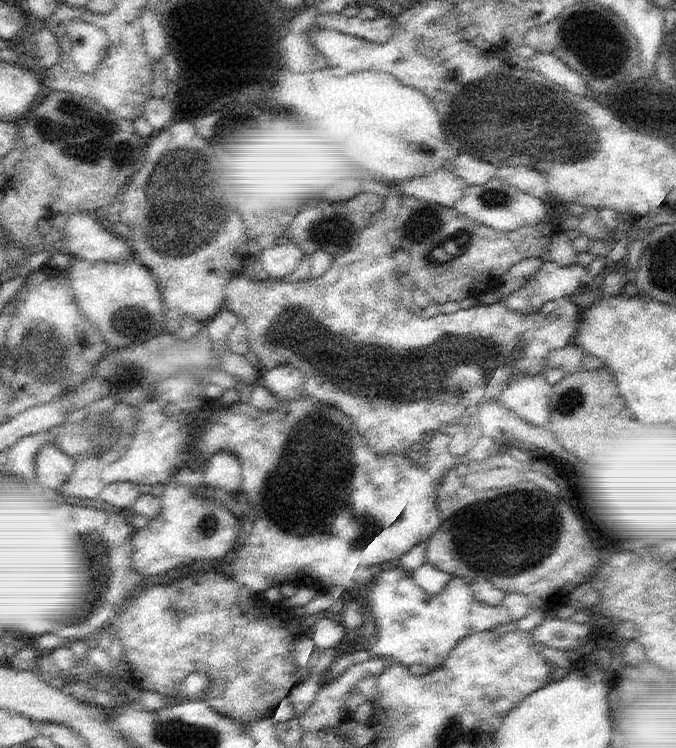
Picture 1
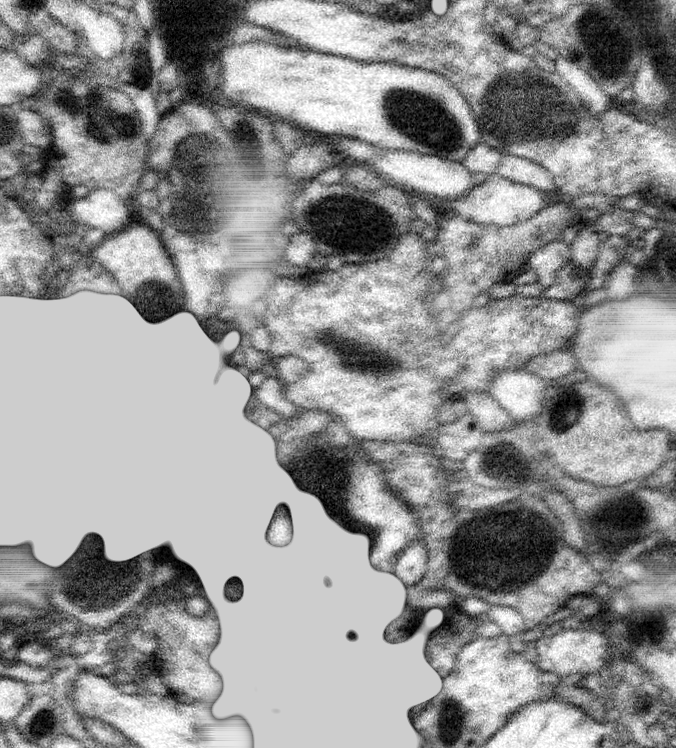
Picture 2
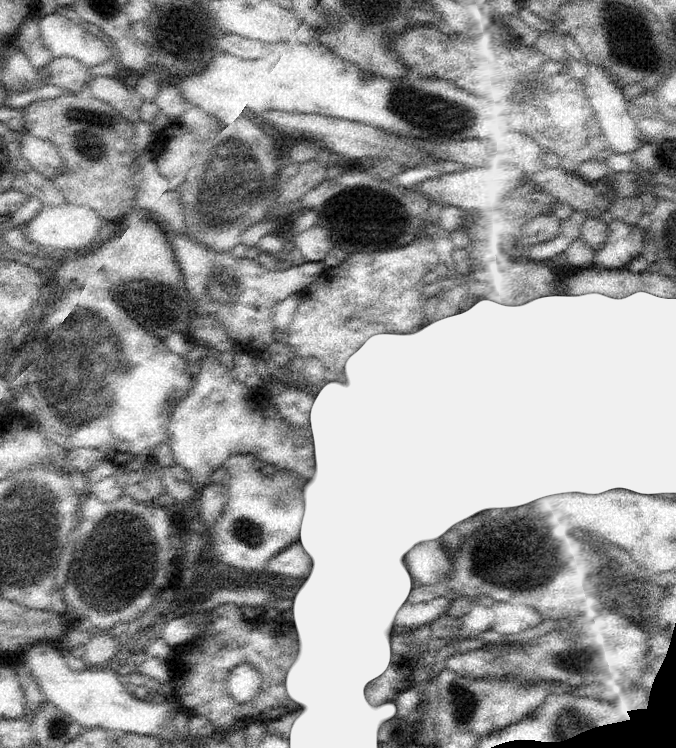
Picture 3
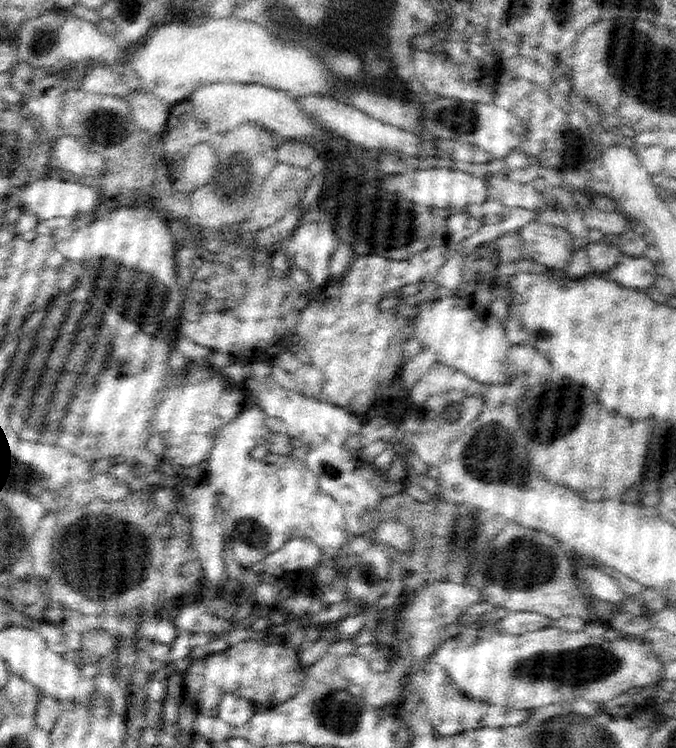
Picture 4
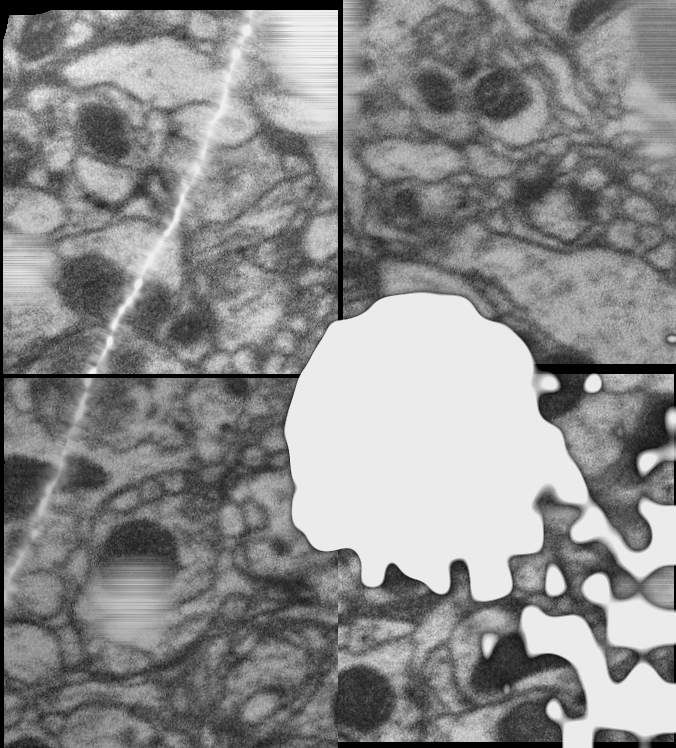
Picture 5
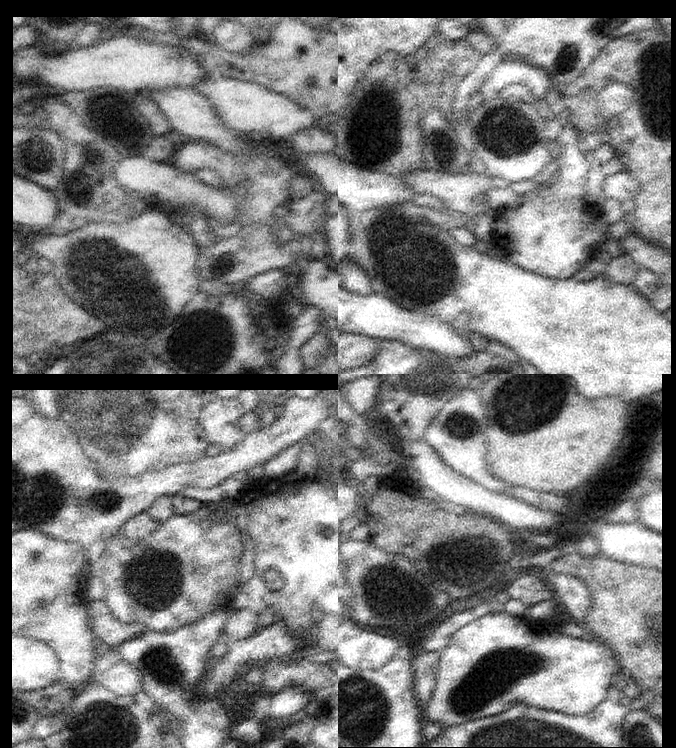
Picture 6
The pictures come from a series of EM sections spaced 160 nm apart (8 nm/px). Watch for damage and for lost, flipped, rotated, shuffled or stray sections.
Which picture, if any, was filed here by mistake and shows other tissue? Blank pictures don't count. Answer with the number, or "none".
none

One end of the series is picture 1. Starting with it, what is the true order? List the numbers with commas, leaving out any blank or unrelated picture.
1, 2, 3, 4, 5, 6

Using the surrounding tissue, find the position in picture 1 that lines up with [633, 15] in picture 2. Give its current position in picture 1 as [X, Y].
[631, 22]

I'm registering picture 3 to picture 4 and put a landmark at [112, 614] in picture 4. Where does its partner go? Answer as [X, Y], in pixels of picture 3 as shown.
[130, 623]

